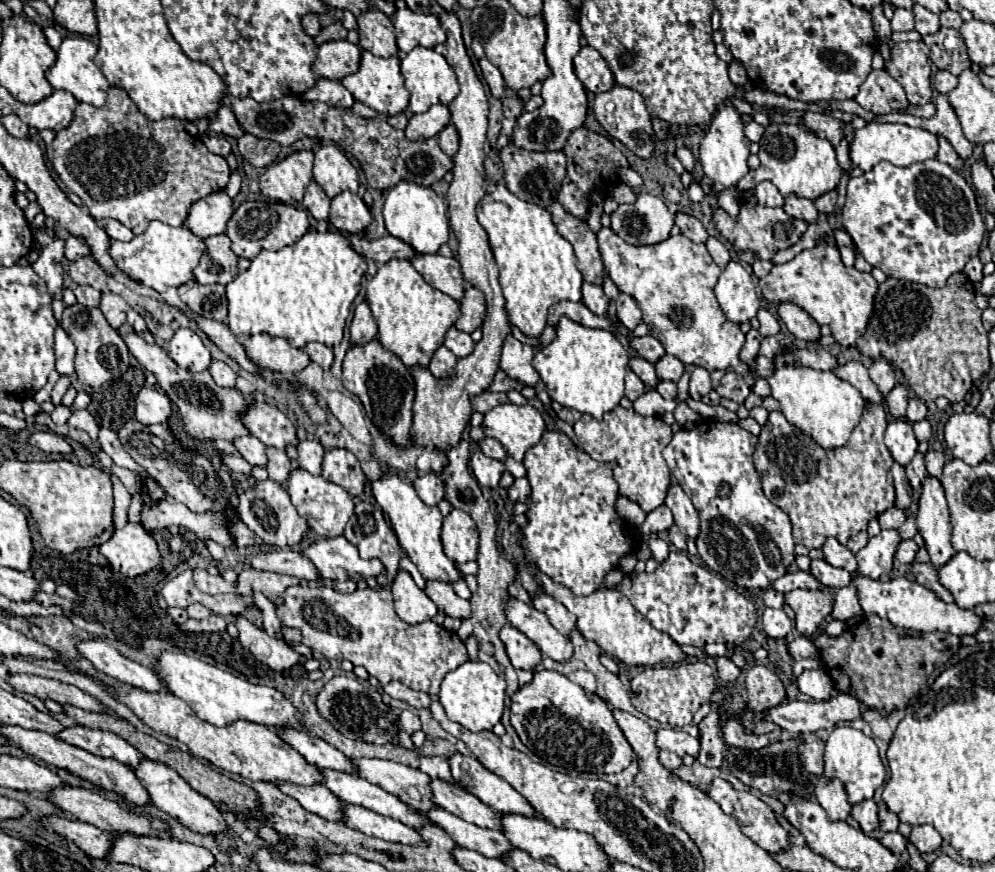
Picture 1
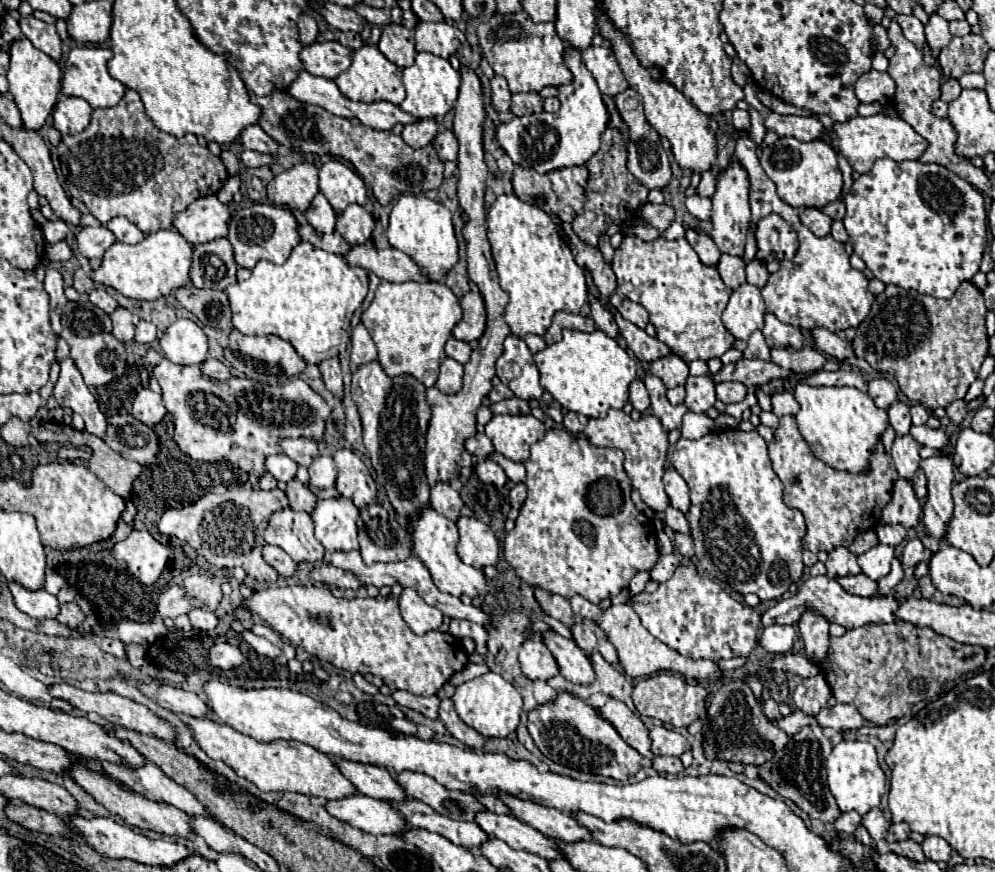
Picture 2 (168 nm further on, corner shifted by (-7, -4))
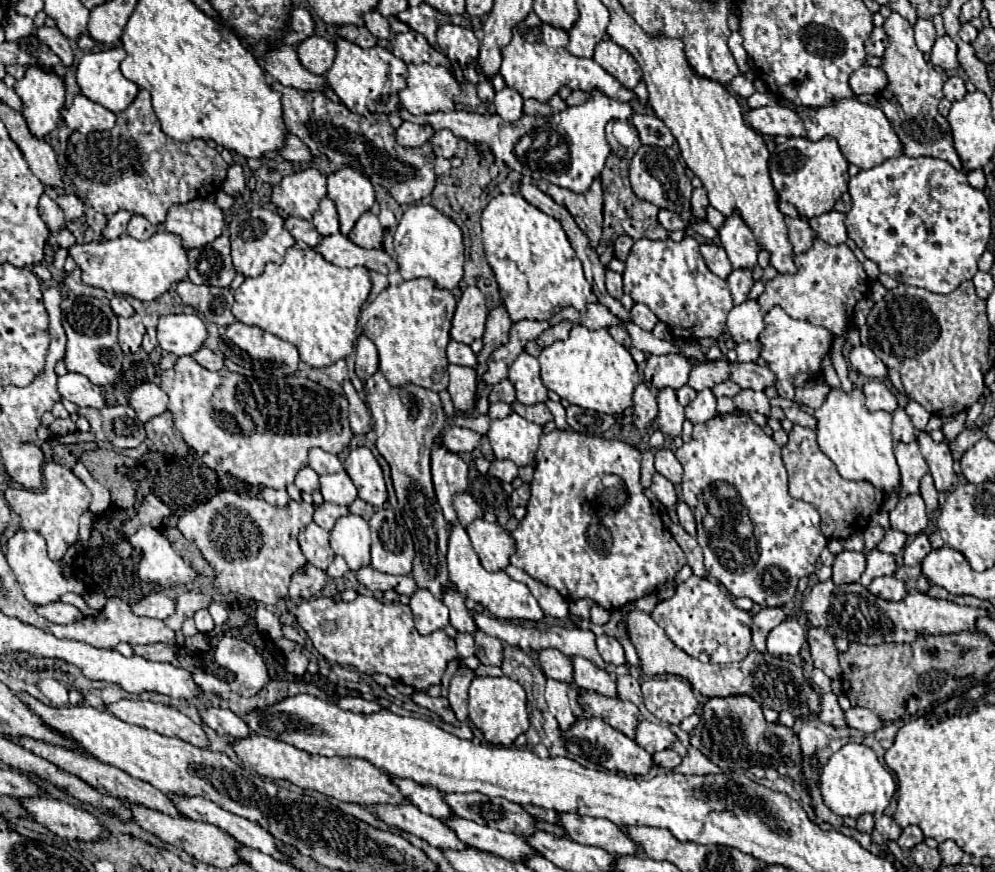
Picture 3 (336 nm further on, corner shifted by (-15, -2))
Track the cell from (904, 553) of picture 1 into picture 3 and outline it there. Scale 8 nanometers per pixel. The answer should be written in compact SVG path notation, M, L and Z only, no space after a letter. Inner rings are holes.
M925 532L917 534L903 550L903 560L905 560L905 566L917 566L921 564L921 560L931 552L931 544L929 544L929 538Z

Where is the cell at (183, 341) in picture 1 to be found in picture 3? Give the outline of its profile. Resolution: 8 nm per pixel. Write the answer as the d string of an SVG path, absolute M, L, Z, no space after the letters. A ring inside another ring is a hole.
M197 314L161 316L157 324L157 340L165 352L175 356L193 356L203 348L209 332Z

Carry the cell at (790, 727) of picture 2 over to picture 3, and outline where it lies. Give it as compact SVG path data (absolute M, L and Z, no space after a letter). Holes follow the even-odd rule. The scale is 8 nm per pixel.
M823 694L821 696L821 714L819 720L823 724L831 724L837 728L845 728L845 718L843 718L843 710L837 704L837 696L835 694Z

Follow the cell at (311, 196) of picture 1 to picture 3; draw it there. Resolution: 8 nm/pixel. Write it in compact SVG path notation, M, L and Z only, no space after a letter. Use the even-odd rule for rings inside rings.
M323 198L317 212L313 214L313 224L321 236L331 236L339 232L339 214L331 198Z

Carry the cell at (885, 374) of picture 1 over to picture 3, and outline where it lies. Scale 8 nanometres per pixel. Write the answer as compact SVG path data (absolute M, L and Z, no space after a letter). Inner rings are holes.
M871 380L863 386L863 394L867 398L867 410L885 410L885 412L895 412L897 410L897 398L895 394L881 382L881 380Z

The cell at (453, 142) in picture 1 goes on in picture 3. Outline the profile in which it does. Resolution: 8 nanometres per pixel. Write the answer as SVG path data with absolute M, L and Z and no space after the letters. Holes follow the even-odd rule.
M439 130L435 132L435 136L431 138L435 156L443 156L443 158L453 158L457 152L457 144L459 138L451 132L451 130Z

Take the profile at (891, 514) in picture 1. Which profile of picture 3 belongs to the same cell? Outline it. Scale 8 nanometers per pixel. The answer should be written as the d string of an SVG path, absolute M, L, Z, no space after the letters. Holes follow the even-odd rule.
M889 528L889 530L885 532L885 538L879 542L877 550L889 552L889 554L899 554L899 552L905 548L905 542L907 542L907 534L903 534L901 530Z

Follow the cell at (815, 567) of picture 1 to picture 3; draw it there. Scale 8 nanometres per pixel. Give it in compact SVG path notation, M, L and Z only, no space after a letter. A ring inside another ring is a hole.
M883 576L883 578L875 578L867 590L883 600L901 600L907 596L907 590L905 590L905 584L893 576Z

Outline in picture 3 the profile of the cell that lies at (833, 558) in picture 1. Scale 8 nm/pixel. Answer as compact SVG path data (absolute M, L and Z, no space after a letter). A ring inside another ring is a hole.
M841 552L833 562L833 582L847 584L859 582L865 570L865 554L863 552Z

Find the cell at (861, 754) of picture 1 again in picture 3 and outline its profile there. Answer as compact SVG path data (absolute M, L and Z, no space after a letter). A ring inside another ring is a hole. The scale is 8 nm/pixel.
M847 742L827 760L821 774L821 792L825 804L837 816L859 818L865 812L873 816L881 816L895 794L895 780L889 774L889 770L877 760L873 748L857 742Z

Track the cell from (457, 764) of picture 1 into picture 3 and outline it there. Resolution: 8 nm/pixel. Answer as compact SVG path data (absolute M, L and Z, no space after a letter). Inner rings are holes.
M557 814L557 824L563 826L563 832L587 846L603 848L611 854L637 854L637 846L625 836L623 828L615 826L605 818L591 818L579 814Z

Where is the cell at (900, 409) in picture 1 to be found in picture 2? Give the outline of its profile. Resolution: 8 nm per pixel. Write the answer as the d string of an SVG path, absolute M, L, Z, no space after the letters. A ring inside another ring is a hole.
M893 402L891 408L887 410L889 414L889 424L893 426L897 436L907 436L911 428L911 416L909 416L909 406L903 402Z

